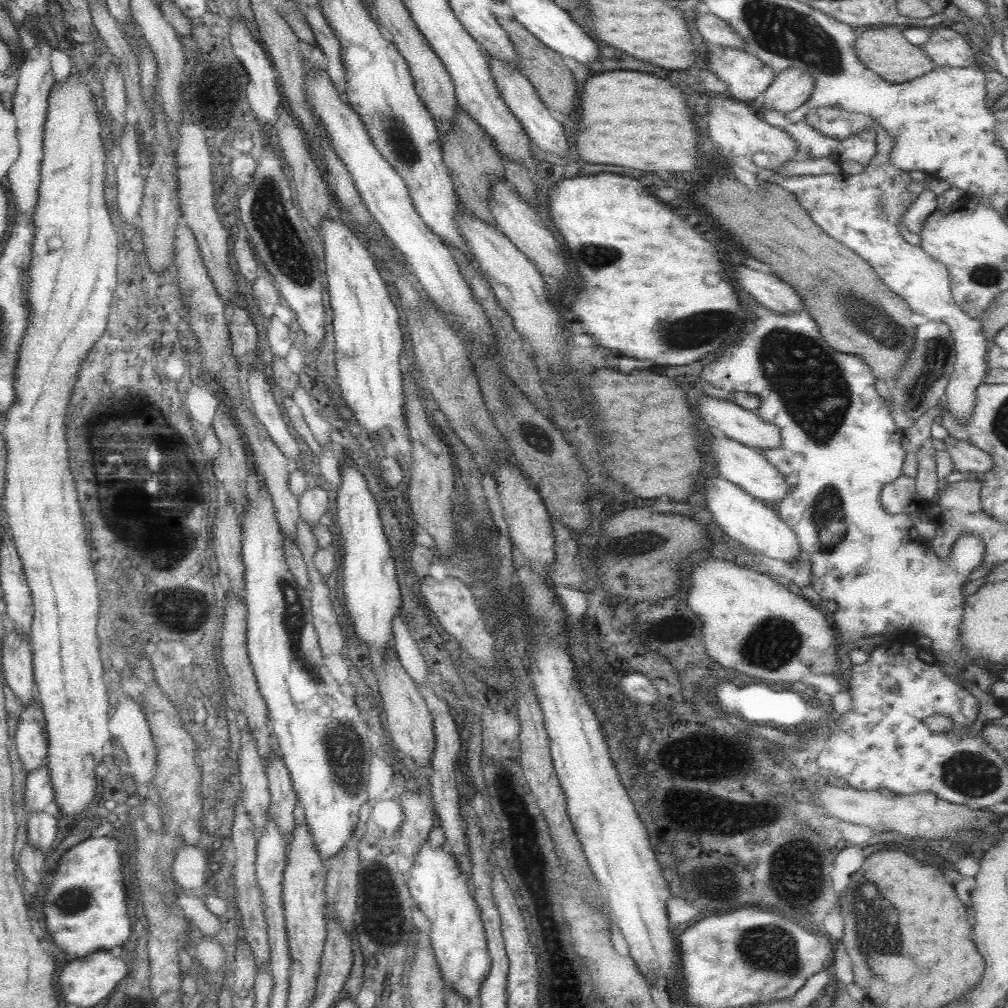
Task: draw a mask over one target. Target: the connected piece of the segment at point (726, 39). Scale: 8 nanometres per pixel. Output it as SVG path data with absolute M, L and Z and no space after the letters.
M701 4L697 6L695 28L703 36L703 40L709 42L709 44L745 51L743 39L737 35L733 28L725 21L717 18L717 16L710 12L705 12L705 8L701 8Z

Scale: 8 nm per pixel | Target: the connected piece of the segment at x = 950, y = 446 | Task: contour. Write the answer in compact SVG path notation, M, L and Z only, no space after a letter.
M951 437L941 440L945 451L949 453L952 461L952 472L959 472L966 475L985 475L993 467L993 459L987 452L971 445L969 441L961 441Z

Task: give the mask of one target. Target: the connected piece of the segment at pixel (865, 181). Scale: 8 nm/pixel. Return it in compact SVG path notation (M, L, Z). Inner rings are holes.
M839 107L811 109L803 117L803 122L822 136L838 141L864 128L872 128L877 134L875 155L858 174L783 177L777 173L765 173L764 180L767 184L775 184L790 192L805 209L809 218L827 236L855 252L874 268L879 281L889 291L900 296L913 314L920 314L928 321L948 327L955 354L952 371L949 373L939 406L941 412L955 416L957 424L965 424L967 416L973 410L977 385L985 382L986 372L989 370L986 353L990 343L983 335L980 322L961 311L951 298L951 283L945 267L927 255L919 245L905 242L897 229L901 216L914 199L914 194L907 191L907 185L911 182L908 172L893 167L887 159L894 143L892 137L871 117L861 113L847 113Z

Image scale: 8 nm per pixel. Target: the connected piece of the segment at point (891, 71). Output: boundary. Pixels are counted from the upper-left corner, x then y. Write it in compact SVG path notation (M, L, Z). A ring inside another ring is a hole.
M889 25L870 28L858 33L855 42L853 42L853 49L855 49L857 59L865 65L867 70L893 84L910 81L936 67L933 65L933 61L923 53L921 47L909 44L899 28Z

